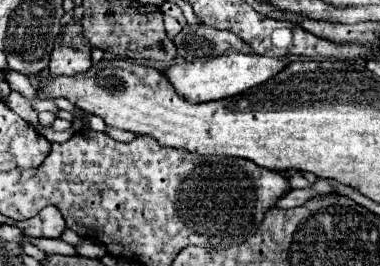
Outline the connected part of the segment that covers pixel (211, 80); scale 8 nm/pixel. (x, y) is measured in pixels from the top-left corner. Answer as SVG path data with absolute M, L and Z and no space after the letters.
M229 52L217 58L211 58L207 62L181 62L173 64L169 70L165 70L165 76L175 86L175 90L189 102L209 102L209 100L221 100L229 96L237 96L253 86L261 86L269 78L281 72L289 64L287 58L271 58L261 56L255 52L241 54L241 52Z

